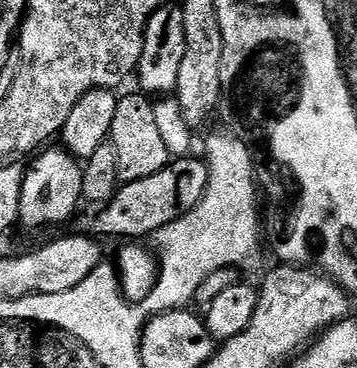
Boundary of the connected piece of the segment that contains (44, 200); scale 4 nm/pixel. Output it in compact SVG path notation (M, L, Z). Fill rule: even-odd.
M48 146L35 157L36 161L24 173L20 195L19 223L28 228L52 228L68 220L82 204L84 195L84 170L75 156L63 147ZM41 155L41 156L40 156ZM40 156L40 157L39 157Z

